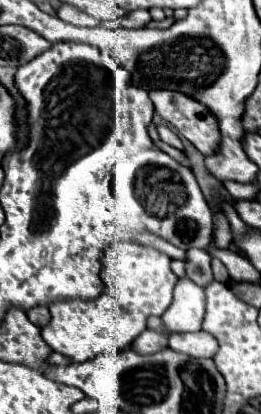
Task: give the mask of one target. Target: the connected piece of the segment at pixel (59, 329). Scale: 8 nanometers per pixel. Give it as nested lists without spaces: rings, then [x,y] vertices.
[[[112,246],[104,256],[102,276],[104,292],[94,302],[54,302],[50,306],[50,322],[42,328],[54,352],[69,358],[70,363],[84,362],[96,354],[118,354],[132,350],[132,340],[146,328],[150,314],[160,316],[172,302],[172,290],[178,282],[170,268],[172,258],[150,246]]]

